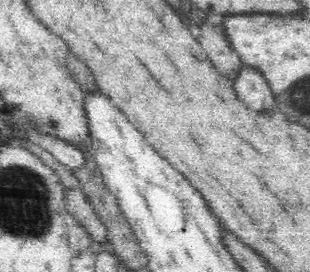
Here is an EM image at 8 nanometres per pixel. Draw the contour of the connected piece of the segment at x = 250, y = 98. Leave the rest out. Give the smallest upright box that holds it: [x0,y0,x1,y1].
[235,67,275,113]

